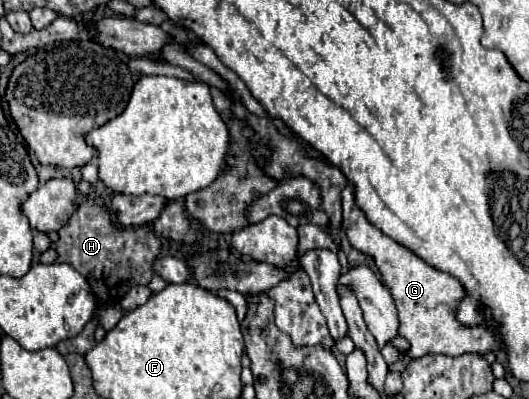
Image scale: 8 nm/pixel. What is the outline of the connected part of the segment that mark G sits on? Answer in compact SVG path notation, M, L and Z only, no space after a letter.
M348 184L342 190L342 208L344 208L344 220L342 228L346 230L346 236L350 244L360 250L362 254L368 254L374 258L378 272L382 276L384 286L390 290L394 304L398 308L400 318L400 336L404 336L412 348L408 354L390 364L390 370L404 372L408 364L416 358L422 358L426 354L446 354L446 356L462 356L468 352L490 352L500 348L498 336L494 336L488 326L476 326L476 328L464 328L456 320L456 306L464 296L464 290L460 282L432 266L428 266L424 260L420 260L414 252L408 248L396 244L392 238L384 236L376 226L372 226L366 216L360 212L360 208L354 202L354 188Z

